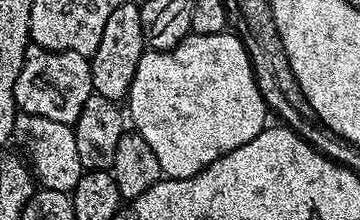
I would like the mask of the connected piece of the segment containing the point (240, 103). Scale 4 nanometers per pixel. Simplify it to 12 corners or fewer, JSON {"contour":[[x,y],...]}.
{"contour":[[239,34],[145,50],[126,115],[170,179],[264,130]]}

